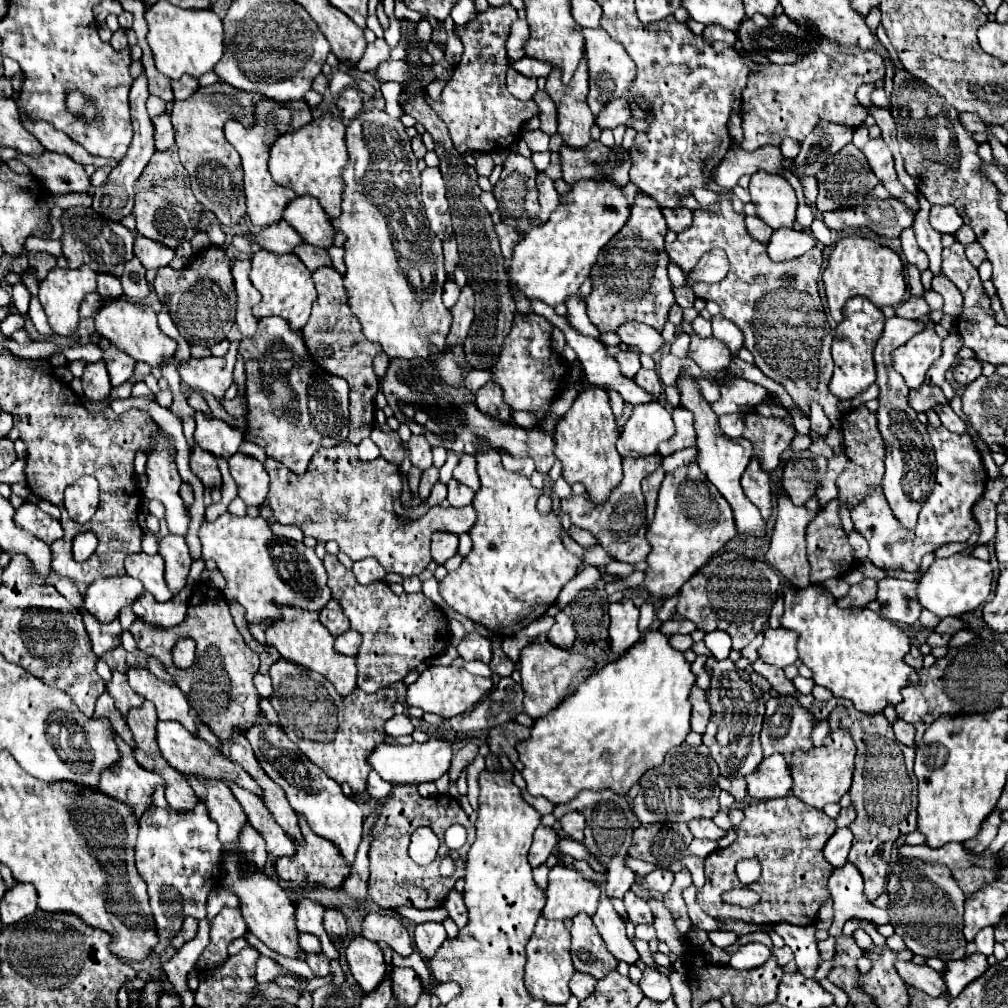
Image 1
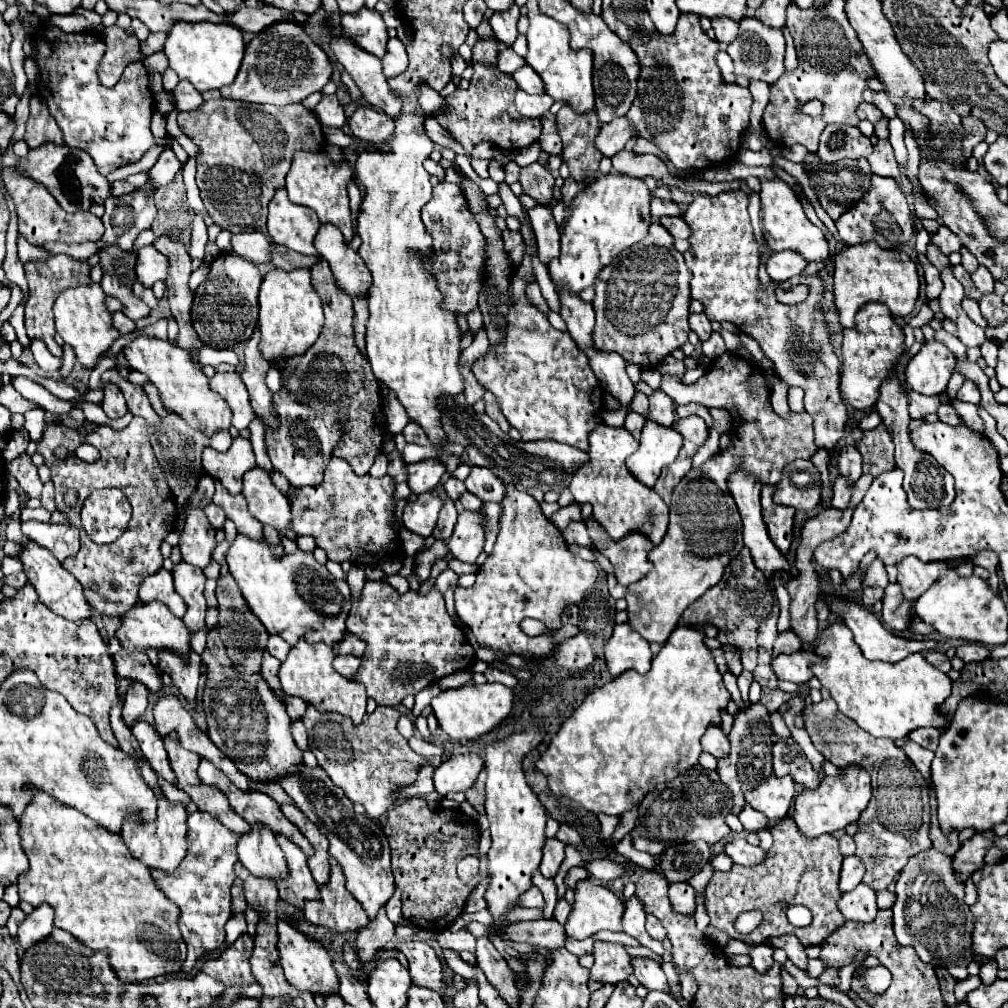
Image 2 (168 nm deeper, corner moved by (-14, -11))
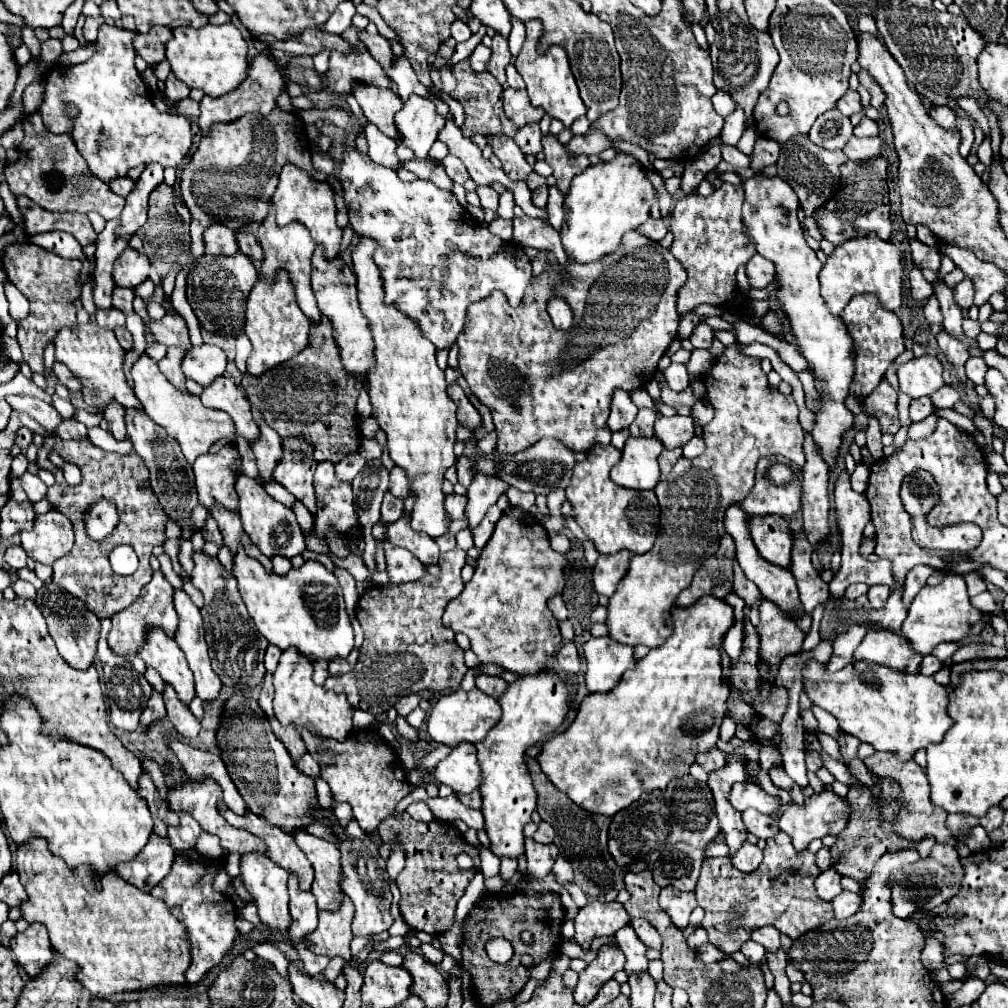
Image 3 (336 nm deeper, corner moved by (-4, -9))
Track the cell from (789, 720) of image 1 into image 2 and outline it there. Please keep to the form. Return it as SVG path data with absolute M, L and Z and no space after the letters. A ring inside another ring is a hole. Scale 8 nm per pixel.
M794 738L788 742L778 740L772 748L774 754L774 774L776 776L792 776L792 780L804 788L818 788L816 772L812 770L810 760L804 756L802 748L796 744Z

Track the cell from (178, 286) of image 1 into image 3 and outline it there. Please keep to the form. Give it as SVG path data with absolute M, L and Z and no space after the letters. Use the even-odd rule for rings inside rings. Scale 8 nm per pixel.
M244 254L236 256L200 256L194 260L188 272L188 288L186 298L200 322L200 326L210 334L220 336L238 336L242 334L244 326L244 310L246 310L246 298L252 290L252 286L258 280L258 272L250 258Z

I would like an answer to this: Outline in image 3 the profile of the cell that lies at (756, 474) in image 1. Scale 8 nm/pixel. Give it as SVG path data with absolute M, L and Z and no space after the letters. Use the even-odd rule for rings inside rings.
M776 514L750 516L750 534L758 552L776 566L790 566L792 530L788 522Z

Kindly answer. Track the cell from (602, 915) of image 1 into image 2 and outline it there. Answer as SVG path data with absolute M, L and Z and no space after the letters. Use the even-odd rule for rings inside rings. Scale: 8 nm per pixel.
M632 958L632 968L634 968L634 976L646 990L650 990L650 992L652 990L660 990L660 992L670 990L666 974L660 968L660 962L650 960L650 958Z

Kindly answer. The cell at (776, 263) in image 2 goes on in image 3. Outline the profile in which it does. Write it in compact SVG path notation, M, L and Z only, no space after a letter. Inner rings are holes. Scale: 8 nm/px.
M760 254L752 256L746 266L752 288L766 288L774 280L774 270L776 266L772 266L772 262L768 262L766 258L760 258Z

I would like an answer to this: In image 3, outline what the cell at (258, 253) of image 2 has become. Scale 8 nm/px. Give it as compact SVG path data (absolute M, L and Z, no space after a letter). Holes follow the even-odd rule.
M212 224L204 232L206 254L214 256L232 256L238 254L240 248L236 246L236 232L224 224Z

